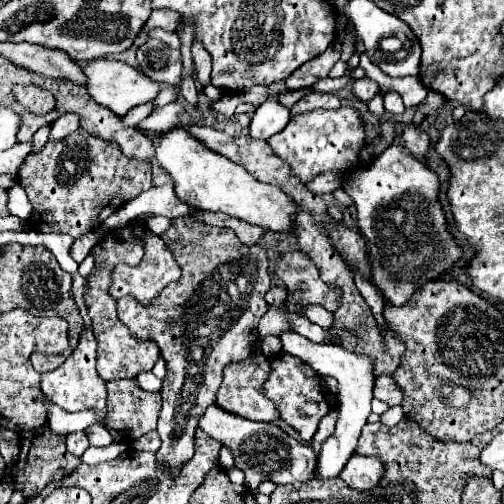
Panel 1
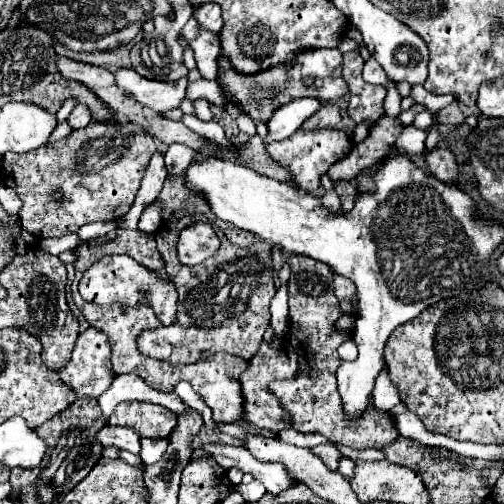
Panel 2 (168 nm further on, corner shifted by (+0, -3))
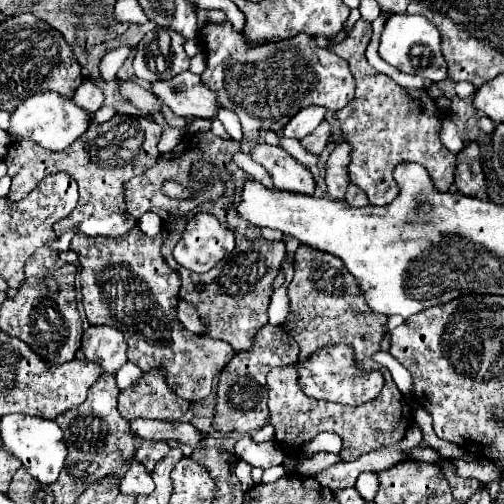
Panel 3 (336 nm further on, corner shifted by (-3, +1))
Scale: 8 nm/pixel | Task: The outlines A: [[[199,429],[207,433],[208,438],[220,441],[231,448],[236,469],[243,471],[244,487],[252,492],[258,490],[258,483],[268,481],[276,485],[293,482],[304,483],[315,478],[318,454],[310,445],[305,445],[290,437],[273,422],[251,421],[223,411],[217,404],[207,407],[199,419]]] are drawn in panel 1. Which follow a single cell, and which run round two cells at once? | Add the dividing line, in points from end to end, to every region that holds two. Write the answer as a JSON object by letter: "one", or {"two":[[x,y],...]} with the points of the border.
{"A":"one"}

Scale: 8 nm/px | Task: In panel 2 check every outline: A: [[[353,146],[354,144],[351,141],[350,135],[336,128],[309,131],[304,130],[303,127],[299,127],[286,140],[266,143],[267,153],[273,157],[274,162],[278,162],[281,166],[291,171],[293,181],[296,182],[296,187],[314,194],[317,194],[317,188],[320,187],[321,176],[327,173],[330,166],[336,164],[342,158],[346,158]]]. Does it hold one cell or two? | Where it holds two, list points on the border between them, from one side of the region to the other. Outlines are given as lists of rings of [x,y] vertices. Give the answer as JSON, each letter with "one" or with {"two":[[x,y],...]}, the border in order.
{"A":"one"}

